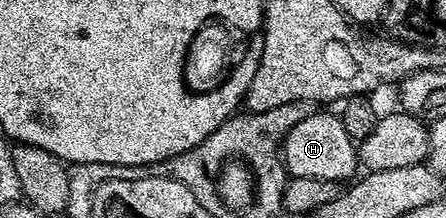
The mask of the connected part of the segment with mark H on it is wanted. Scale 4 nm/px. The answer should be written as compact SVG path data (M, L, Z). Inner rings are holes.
M315 112L300 120L300 124L296 124L286 134L280 147L280 157L290 178L310 176L312 180L328 180L339 184L353 179L354 169L360 166L355 139L344 132L344 124L337 113Z

